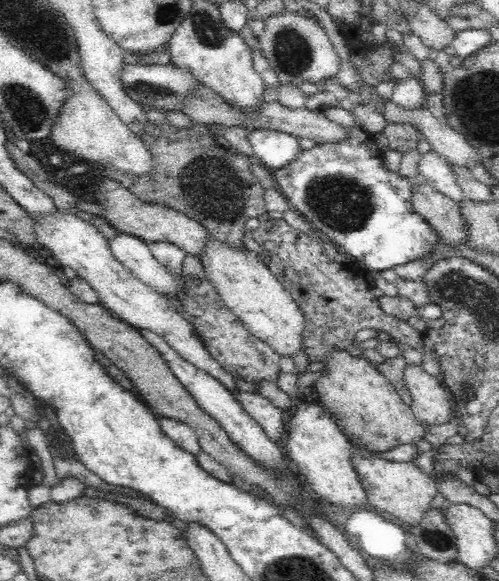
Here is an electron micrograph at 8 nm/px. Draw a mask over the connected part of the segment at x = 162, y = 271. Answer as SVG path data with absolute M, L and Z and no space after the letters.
M119 234L107 239L110 252L142 283L150 286L160 295L178 295L184 290L179 273L173 273L167 266L160 264L149 249L148 243L141 238Z

